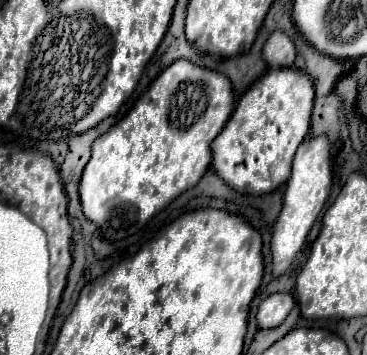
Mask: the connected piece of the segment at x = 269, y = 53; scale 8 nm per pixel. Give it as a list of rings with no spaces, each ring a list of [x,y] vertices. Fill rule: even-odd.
[[[274,31],[268,37],[268,41],[264,43],[262,57],[272,67],[292,67],[294,57],[296,57],[296,49],[284,31]]]

